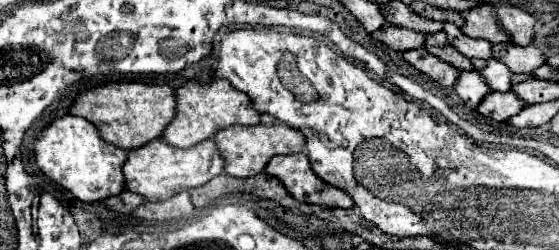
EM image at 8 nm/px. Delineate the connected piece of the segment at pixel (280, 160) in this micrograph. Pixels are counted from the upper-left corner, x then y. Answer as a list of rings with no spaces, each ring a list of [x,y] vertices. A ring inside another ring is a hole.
[[[304,153],[276,155],[268,161],[264,171],[276,177],[286,187],[286,191],[302,203],[312,203],[322,207],[340,207],[340,209],[354,207],[354,201],[348,197],[348,193],[320,181],[312,173],[308,165],[308,157]]]

